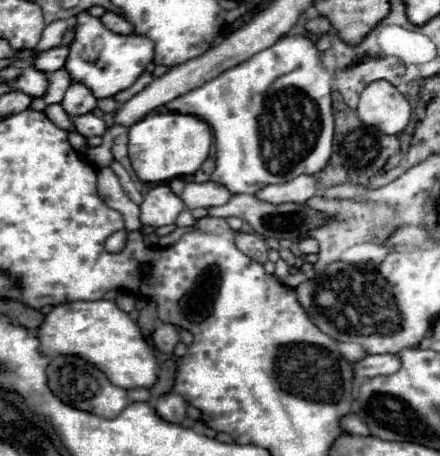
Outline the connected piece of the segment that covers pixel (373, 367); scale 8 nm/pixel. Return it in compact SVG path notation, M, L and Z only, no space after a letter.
M366 355L362 361L354 363L354 371L360 377L394 375L402 367L398 355Z

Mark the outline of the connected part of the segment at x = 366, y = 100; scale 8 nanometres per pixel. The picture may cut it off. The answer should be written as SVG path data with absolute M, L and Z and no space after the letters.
M388 81L370 83L358 103L358 115L366 125L380 129L382 133L400 133L410 119L410 105L404 95Z

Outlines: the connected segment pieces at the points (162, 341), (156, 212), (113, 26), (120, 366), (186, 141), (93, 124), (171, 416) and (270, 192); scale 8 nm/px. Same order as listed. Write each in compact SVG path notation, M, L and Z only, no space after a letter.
M170 323L160 325L160 327L152 333L152 341L154 341L154 347L156 347L160 353L172 355L174 345L180 341L180 337L178 337L178 327L176 327L176 325L170 325Z
M156 185L146 193L140 205L140 221L150 227L170 225L176 221L180 211L184 211L182 199L174 195L168 185Z
M106 11L106 13L100 17L100 21L102 21L110 31L120 33L120 35L130 35L130 33L134 31L134 27L132 27L122 15L116 15L116 13L110 13L110 11Z
M70 301L56 305L44 317L44 323L38 329L38 341L42 355L78 355L102 369L102 373L110 377L110 383L122 389L152 387L156 383L158 367L154 351L142 337L138 325L128 313L120 311L114 301Z
M152 113L142 121L134 123L128 133L128 153L132 161L132 169L138 179L146 183L164 183L174 177L194 175L198 167L210 153L212 133L210 127L194 117L182 113Z
M86 113L86 115L78 115L74 117L74 127L84 135L84 137L102 137L106 133L106 123L92 115L92 113Z
M166 393L156 401L154 411L168 423L182 423L186 419L186 401L176 393Z
M298 175L294 181L288 181L286 185L268 185L266 189L260 189L256 197L266 203L306 203L314 195L320 193L320 185L314 181L314 177Z

